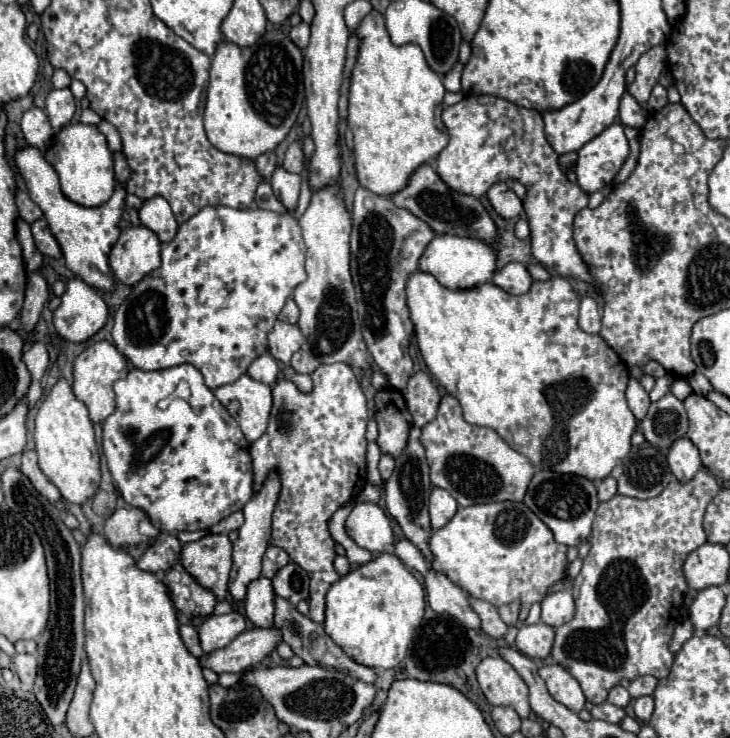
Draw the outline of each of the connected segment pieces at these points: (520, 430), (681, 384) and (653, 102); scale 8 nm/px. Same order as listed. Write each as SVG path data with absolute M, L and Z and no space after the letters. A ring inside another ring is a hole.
M416 270L406 282L406 306L430 374L460 402L466 422L496 430L538 470L602 480L628 456L630 436L638 426L624 396L628 368L602 336L580 330L580 298L566 278L552 276L546 282L534 282L530 292L512 296L492 282L470 290L450 290L432 274Z
M680 378L676 384L670 386L670 394L674 394L678 400L684 400L688 394L692 394L692 388L690 388L690 384L686 380Z
M656 84L652 89L650 98L646 104L648 111L657 112L661 110L668 103L667 89L660 84Z

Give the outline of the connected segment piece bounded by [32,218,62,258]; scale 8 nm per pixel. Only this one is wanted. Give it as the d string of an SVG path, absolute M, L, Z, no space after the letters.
M40 218L38 222L32 224L32 236L34 236L34 242L36 242L36 248L44 254L44 256L50 256L50 258L60 258L62 252L60 252L60 246L56 242L56 238L52 236L48 224L44 218Z

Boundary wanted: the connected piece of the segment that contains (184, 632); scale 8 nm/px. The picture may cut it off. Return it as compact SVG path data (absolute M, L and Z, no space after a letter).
M192 624L180 626L180 636L182 636L182 640L184 640L184 644L186 644L186 648L188 648L188 652L190 652L192 656L196 656L196 658L202 658L202 656L204 656L202 648L200 648L198 632L196 632L196 628L194 628Z

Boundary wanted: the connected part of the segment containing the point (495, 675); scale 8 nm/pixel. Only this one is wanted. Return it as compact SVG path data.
M484 658L476 666L476 678L480 690L492 706L508 706L518 712L520 718L530 714L528 686L518 672L502 658Z

